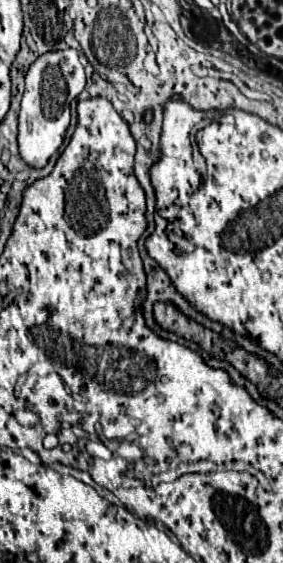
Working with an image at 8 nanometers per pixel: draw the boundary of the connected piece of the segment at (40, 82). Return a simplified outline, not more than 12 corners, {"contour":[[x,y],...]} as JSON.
{"contour":[[76,49],[30,65],[18,149],[44,167],[86,75]]}

